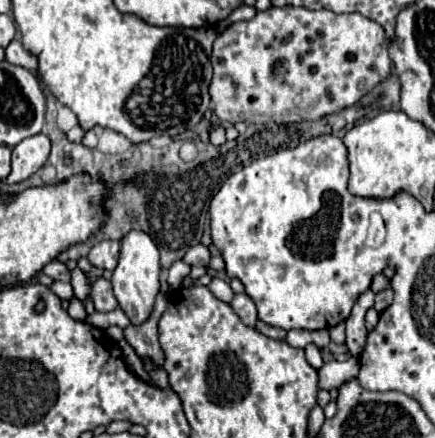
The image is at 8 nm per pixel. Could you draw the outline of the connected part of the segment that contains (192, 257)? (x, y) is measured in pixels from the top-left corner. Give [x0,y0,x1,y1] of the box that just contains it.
[182,243,210,267]

